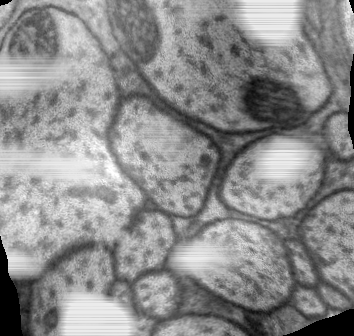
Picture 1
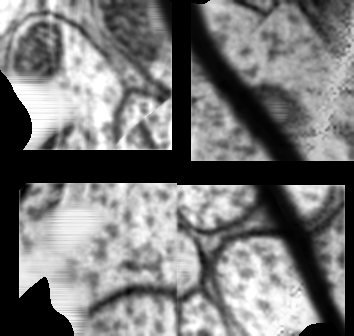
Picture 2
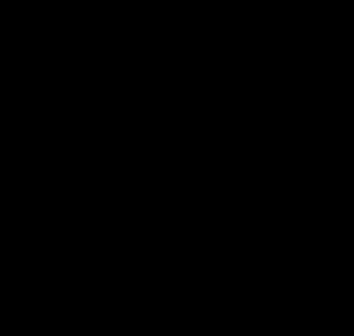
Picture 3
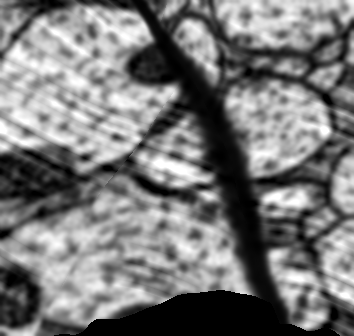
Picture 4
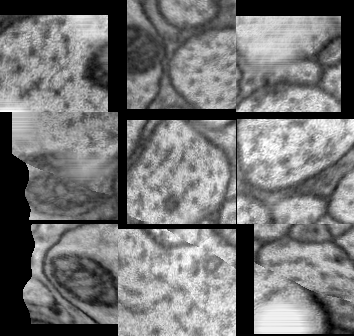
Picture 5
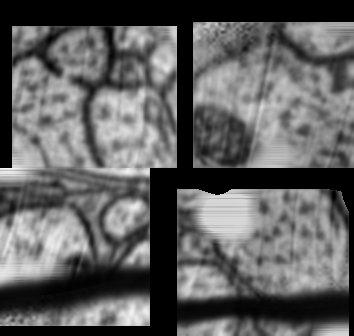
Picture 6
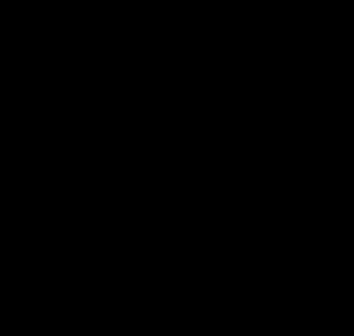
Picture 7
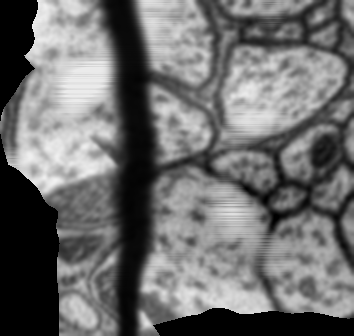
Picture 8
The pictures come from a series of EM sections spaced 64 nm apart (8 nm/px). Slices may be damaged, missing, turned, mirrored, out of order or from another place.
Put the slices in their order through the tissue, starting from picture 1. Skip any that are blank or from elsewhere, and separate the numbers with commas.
1, 5, 4, 6, 2, 8

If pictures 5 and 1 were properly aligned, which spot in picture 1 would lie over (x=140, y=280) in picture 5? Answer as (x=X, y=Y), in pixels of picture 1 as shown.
(x=66, y=114)

